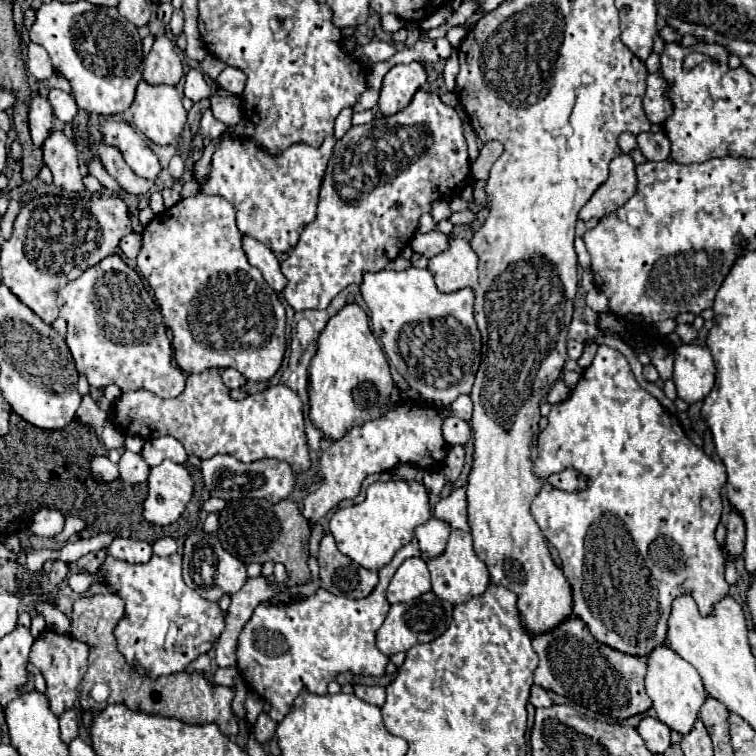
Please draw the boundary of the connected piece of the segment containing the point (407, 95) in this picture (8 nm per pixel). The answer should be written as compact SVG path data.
M419 62L393 66L383 80L383 88L379 96L381 114L393 116L399 110L403 110L411 102L415 92L423 88L425 82L427 82L427 74Z

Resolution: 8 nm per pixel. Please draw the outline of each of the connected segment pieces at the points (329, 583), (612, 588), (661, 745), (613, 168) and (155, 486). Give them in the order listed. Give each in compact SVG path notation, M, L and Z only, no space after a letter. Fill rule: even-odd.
M323 534L317 562L321 568L321 588L345 598L365 598L373 592L379 578L377 572L365 570L343 556L331 534Z
M599 346L593 364L583 372L581 380L571 390L569 398L551 406L549 424L537 438L537 452L539 454L533 464L533 472L537 478L543 480L543 484L541 484L541 492L535 496L535 500L531 504L531 514L533 514L535 522L539 524L545 540L555 546L555 550L561 558L561 570L573 590L573 614L587 624L589 632L593 634L593 638L597 642L601 642L613 650L625 652L629 656L645 658L645 656L649 656L649 648L653 648L653 644L667 644L671 602L677 596L691 594L703 616L713 614L713 604L717 604L717 600L721 600L721 596L729 596L729 584L725 582L725 556L723 556L719 542L715 540L715 528L721 518L721 486L727 480L725 468L723 468L723 464L713 462L701 448L697 448L687 438L687 434L683 440L681 422L673 414L669 414L647 390L643 390L639 386L639 382L635 380L633 372L629 368L629 362L625 360L625 356L621 352L617 352L615 348L609 348L609 346ZM565 468L577 468L579 472L583 472L589 478L589 488L585 492L577 492L577 496L571 496L569 492L553 488L547 482L547 478L551 474L565 470Z
M643 716L637 732L641 734L641 738L645 740L645 746L653 752L653 754L661 754L661 752L667 752L671 742L669 742L669 736L671 736L671 730L659 722L657 718L649 718L649 716Z
M619 154L609 164L609 178L597 188L591 200L581 208L579 218L603 218L621 208L637 192L637 170L629 154Z
M163 460L151 468L149 494L143 502L143 518L155 526L177 522L193 498L193 480L183 464Z

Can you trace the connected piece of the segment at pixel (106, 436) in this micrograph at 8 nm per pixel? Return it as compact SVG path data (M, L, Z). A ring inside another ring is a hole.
M107 424L103 428L103 436L101 436L103 444L109 448L109 450L121 450L125 446L125 436L121 430L117 430L113 424Z

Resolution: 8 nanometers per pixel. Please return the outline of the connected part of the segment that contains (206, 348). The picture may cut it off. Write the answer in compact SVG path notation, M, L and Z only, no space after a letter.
M197 194L157 214L143 230L143 246L137 256L139 272L155 292L161 314L173 332L175 362L187 374L207 368L235 368L247 382L271 380L285 358L285 308L279 296L251 266L241 250L241 232L235 226L235 208L223 196Z

